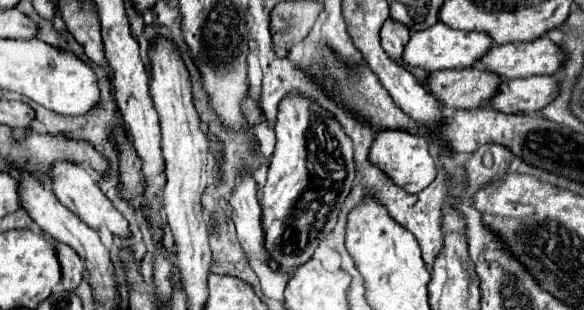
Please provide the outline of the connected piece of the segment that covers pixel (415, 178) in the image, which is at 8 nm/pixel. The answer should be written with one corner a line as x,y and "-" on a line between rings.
385,129
385,131
377,133
369,159
375,165
379,165
407,193
419,193
419,191
427,189
437,177
437,163
431,155
429,141
423,135
415,135
405,129

